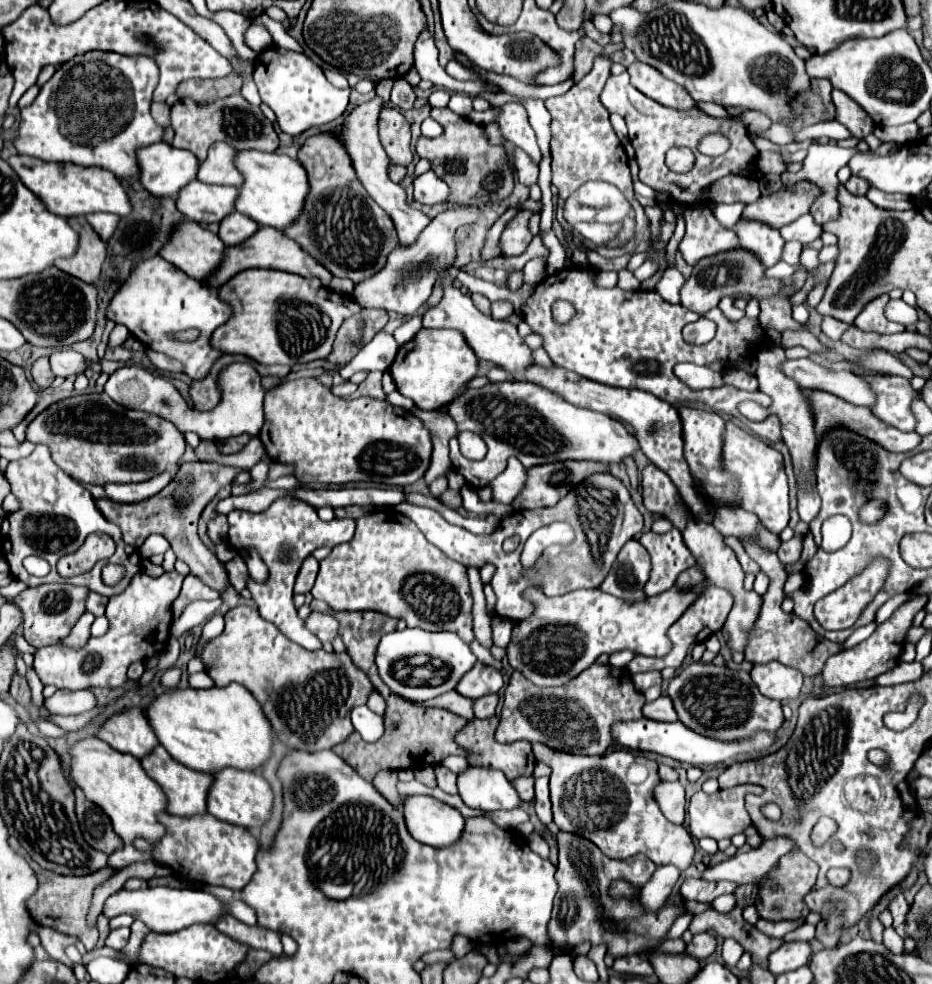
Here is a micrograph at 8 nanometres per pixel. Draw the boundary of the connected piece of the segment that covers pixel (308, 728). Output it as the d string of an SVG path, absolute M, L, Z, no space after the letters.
M236 606L224 618L224 632L212 638L200 654L204 668L216 686L228 686L232 682L246 686L262 706L282 744L294 750L316 752L344 742L354 732L350 712L368 702L374 686L352 662L348 652L310 652L292 644L252 606Z

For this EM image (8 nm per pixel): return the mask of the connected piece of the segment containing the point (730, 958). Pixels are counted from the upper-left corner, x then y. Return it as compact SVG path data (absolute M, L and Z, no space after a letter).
M726 938L724 940L724 944L722 944L722 958L724 958L726 964L736 966L736 962L742 956L742 952L744 952L744 948L736 940L732 940L732 938Z

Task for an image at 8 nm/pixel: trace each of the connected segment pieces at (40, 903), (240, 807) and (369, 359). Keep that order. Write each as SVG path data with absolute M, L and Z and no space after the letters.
M28 860L28 864L32 866L32 870L36 872L36 878L38 878L38 890L26 902L28 904L28 912L32 912L32 920L36 924L40 924L40 926L54 928L54 930L64 932L68 936L78 936L88 952L94 950L94 946L98 942L98 930L96 928L88 928L86 914L88 914L88 908L90 908L90 900L92 900L94 888L98 884L102 884L106 878L110 878L114 874L114 870L106 866L106 868L98 870L98 872L94 872L94 874L88 874L88 876L62 876L62 874L48 872L48 870L40 868L32 860Z
M224 768L216 774L212 774L214 782L208 790L208 800L206 800L206 812L216 816L218 820L252 828L252 826L262 826L272 808L272 790L270 784L256 772L250 770L236 770L236 768Z
M378 332L372 342L368 342L354 358L348 366L344 366L340 372L344 380L349 380L354 372L358 370L386 370L390 366L390 362L394 360L398 352L398 344L394 340L392 334L388 332Z

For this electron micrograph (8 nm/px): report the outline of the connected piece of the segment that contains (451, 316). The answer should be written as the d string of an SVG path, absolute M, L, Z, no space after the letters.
M444 278L444 298L442 298L442 302L436 308L430 308L424 314L424 328L456 328L456 330L460 330L464 334L464 340L468 340L468 346L474 350L478 360L496 362L510 372L522 370L528 364L532 364L530 348L520 338L516 326L508 324L508 322L494 320L494 318L478 312L478 308L472 304L470 296L456 290L452 286L450 278Z

